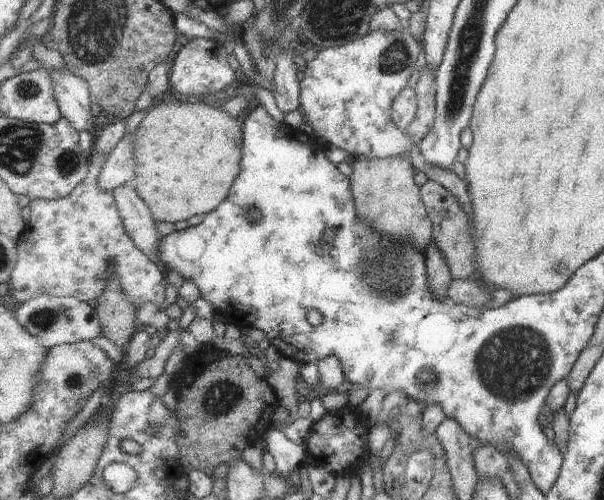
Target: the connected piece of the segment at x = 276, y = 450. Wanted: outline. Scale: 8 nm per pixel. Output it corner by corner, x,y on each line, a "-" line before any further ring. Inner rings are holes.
271,429
266,432
264,439
268,452
275,460
276,472
289,480
289,474
293,472
293,468
297,469
303,462
306,448
303,444
295,444
293,440
289,440
280,429

